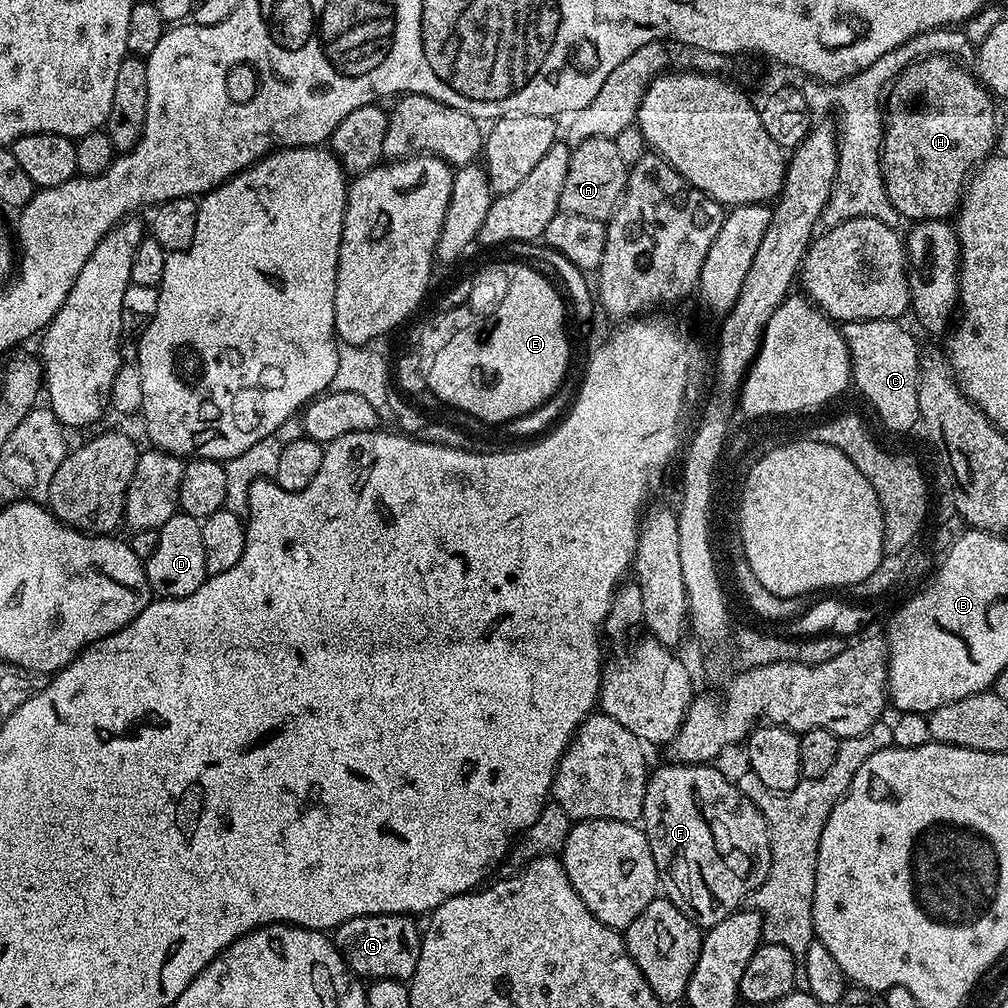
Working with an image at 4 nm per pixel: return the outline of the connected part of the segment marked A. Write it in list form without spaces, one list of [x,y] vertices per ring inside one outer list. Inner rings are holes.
[[[591,136],[579,141],[572,148],[570,170],[566,170],[566,182],[560,195],[560,211],[582,214],[582,218],[607,221],[624,197],[628,181],[629,161],[624,161],[615,139],[607,136]]]

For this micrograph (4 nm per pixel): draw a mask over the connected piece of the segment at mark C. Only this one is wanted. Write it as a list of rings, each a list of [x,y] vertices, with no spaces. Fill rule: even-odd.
[[[850,320],[842,328],[852,365],[851,383],[892,432],[908,432],[921,423],[918,404],[921,353],[916,352],[915,338],[902,325],[900,320]]]

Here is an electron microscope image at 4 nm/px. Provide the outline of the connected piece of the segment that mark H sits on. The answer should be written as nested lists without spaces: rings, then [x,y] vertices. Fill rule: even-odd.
[[[928,55],[905,66],[887,89],[881,176],[890,202],[905,221],[948,220],[959,209],[970,173],[995,149],[993,97],[963,67],[950,55]]]

